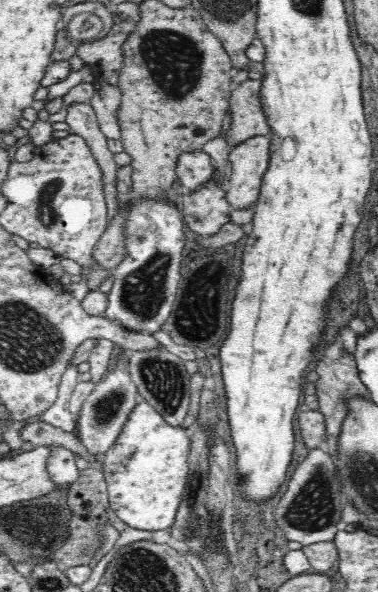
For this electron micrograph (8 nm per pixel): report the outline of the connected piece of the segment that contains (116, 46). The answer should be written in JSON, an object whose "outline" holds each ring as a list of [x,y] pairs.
{"outline":[[[116,23],[104,38],[79,44],[76,54],[94,68],[99,81],[104,79],[106,83],[118,87],[124,60],[123,44],[130,34],[132,32],[121,33],[120,25]]]}

